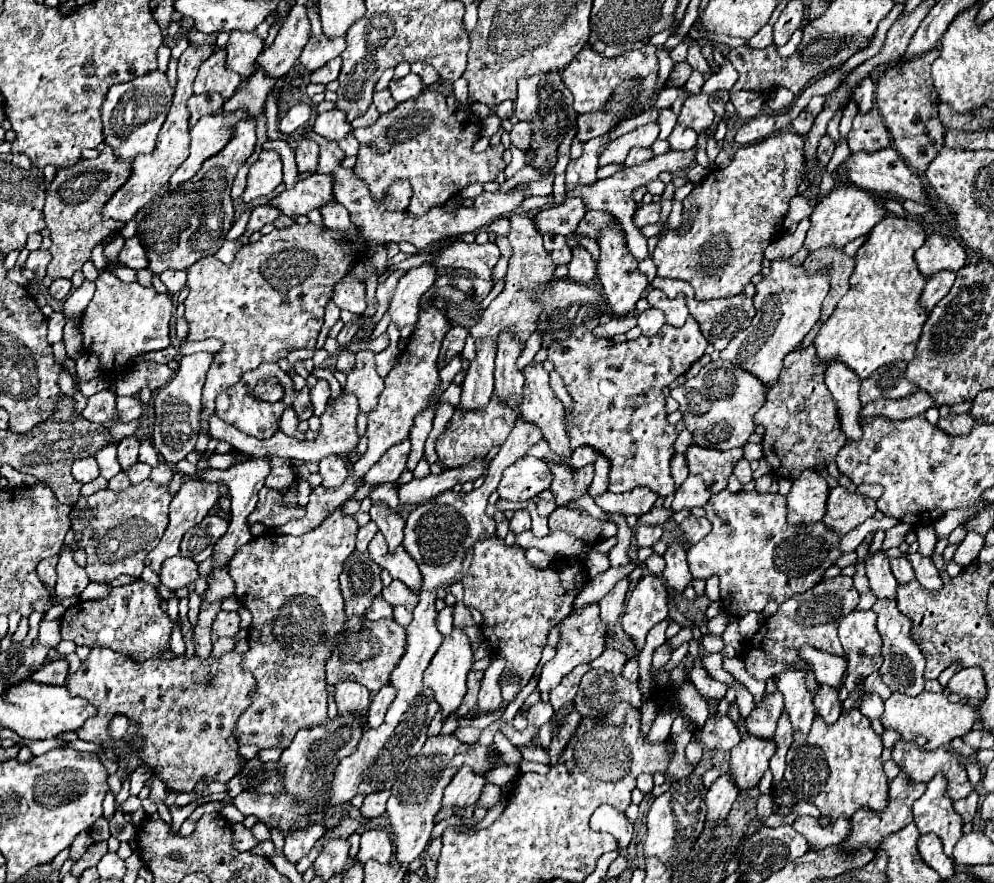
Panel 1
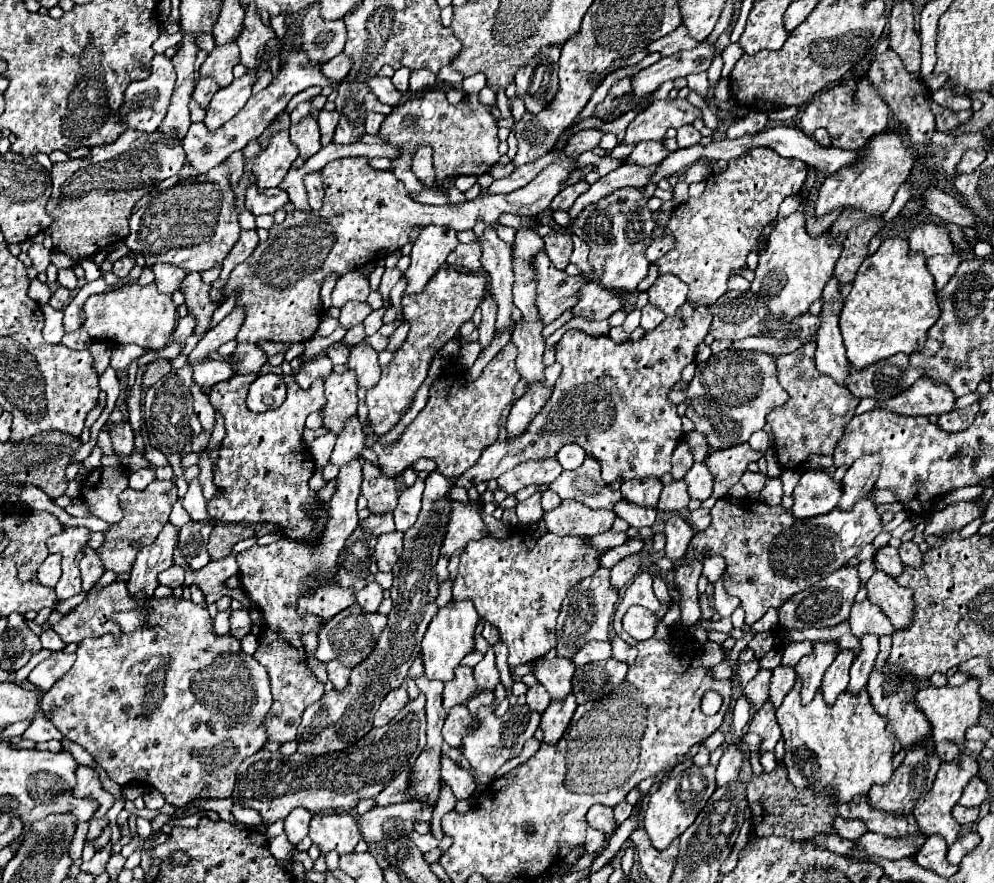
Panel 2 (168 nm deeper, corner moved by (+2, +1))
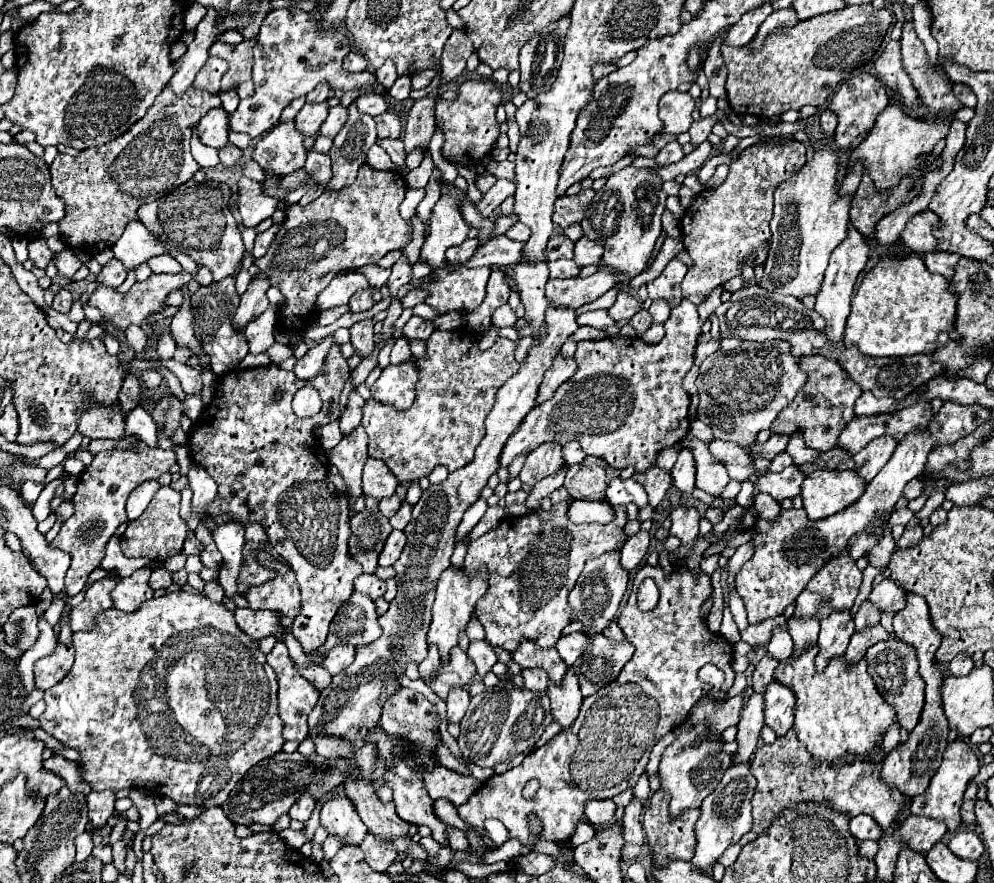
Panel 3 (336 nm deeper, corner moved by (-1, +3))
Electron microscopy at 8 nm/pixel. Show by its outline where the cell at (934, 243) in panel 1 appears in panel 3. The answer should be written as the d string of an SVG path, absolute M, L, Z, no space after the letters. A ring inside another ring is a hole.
M924 210L908 220L900 236L912 252L930 254L930 252L936 252L940 244L940 240L934 236L936 228L940 228L940 218L932 210Z

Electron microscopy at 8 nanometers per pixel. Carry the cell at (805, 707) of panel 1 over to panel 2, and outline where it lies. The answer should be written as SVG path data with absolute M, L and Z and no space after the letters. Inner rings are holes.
M813 642L811 654L803 656L795 670L797 676L803 678L803 688L801 688L801 700L809 704L817 692L817 686L821 686L821 678L825 670L831 666L833 658L839 654L839 644L837 642Z

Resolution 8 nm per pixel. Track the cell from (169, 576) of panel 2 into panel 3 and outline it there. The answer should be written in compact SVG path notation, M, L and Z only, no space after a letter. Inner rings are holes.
M156 568L150 576L150 586L156 588L168 588L172 584L172 572L164 570L164 568Z

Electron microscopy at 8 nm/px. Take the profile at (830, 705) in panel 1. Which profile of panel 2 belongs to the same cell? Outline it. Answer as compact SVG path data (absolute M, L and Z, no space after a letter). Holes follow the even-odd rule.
M841 650L835 658L835 662L827 668L823 676L823 698L827 704L833 704L837 694L845 692L849 684L849 668L855 658L853 650Z

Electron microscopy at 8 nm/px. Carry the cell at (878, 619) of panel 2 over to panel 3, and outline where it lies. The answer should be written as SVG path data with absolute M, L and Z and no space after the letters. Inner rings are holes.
M884 578L880 584L876 584L868 596L868 602L878 606L880 612L898 612L904 602L904 590L896 586L890 578Z

